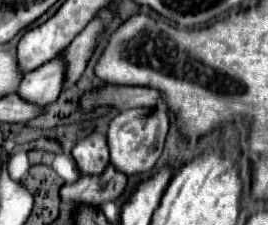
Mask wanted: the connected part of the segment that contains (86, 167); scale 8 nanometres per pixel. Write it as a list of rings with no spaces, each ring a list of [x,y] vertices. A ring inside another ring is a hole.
[[[92,133],[86,139],[78,141],[72,149],[72,157],[78,165],[80,175],[102,175],[108,167],[108,143],[106,137],[100,133]]]

